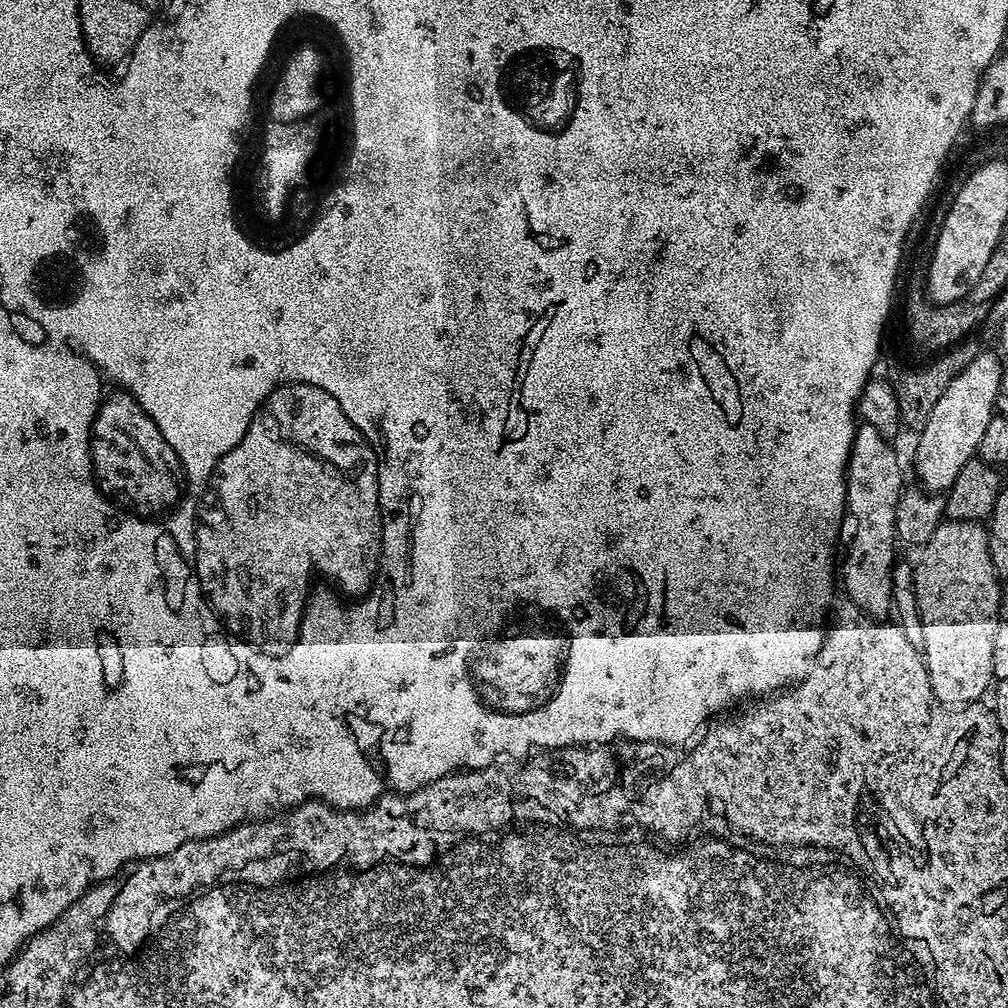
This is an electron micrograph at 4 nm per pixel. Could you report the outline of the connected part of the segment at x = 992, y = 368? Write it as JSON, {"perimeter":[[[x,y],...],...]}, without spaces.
{"perimeter":[[[981,350],[978,358],[946,386],[942,398],[934,406],[926,426],[919,429],[920,441],[916,444],[916,476],[919,487],[933,494],[947,493],[948,487],[958,478],[962,466],[976,456],[976,447],[990,418],[996,412],[996,399],[1000,393],[1000,380],[1006,374],[1001,357],[995,351]]]}

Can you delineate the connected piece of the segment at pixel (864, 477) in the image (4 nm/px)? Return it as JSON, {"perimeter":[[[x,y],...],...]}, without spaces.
{"perimeter":[[[865,422],[861,423],[856,429],[851,458],[848,459],[848,469],[845,472],[848,504],[846,510],[855,524],[852,542],[848,553],[844,556],[844,588],[848,591],[849,598],[857,604],[853,605],[861,613],[872,618],[884,618],[887,617],[887,612],[889,614],[893,611],[892,572],[898,561],[898,555],[896,555],[896,548],[898,549],[897,508],[906,481],[902,476],[900,460],[891,446],[889,439],[882,437],[874,426]]]}

